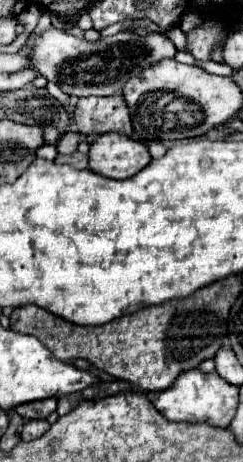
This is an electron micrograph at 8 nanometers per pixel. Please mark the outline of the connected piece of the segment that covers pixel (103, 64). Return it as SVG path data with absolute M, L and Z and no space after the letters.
M55 27L39 33L39 37L35 39L35 47L31 51L31 59L35 63L35 69L49 81L57 83L63 93L67 95L73 95L73 97L89 97L89 95L101 95L101 97L107 97L107 95L119 95L123 85L131 79L131 77L137 77L141 71L149 69L151 65L159 63L161 59L165 57L175 57L177 55L177 49L175 45L171 43L169 37L165 37L163 33L149 33L149 35L137 35L133 31L119 31L117 35L111 35L111 37L101 37L97 41L85 41L81 37L75 37L71 33L65 33L65 31L59 31Z

